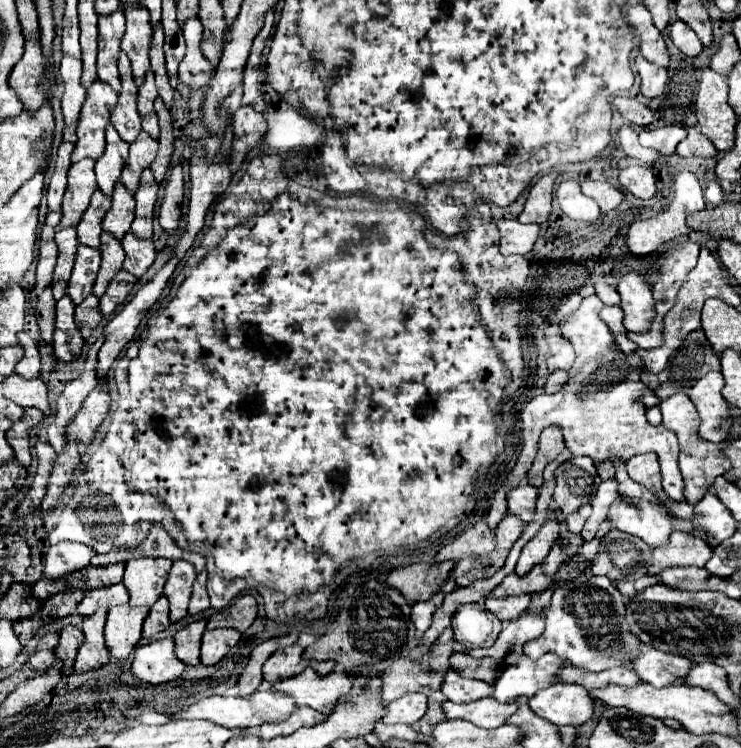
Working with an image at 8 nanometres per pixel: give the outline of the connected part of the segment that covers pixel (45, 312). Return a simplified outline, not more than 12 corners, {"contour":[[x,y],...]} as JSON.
{"contour":[[51,288],[39,294],[41,338],[51,344],[55,328],[55,298]]}

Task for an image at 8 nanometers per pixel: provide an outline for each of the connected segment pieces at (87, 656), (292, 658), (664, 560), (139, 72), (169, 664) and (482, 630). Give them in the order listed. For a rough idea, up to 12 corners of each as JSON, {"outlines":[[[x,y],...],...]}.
{"outlines":[[[107,610],[85,616],[75,672],[109,662],[103,636]],[[299,644],[277,650],[263,666],[269,682],[285,680],[305,668],[319,674],[335,662],[303,658]],[[673,532],[653,548],[647,574],[671,566],[703,568],[713,552],[707,542]],[[123,4],[127,30],[121,50],[141,86],[149,70],[153,26],[139,4]],[[175,640],[139,646],[131,670],[141,682],[179,678]],[[481,604],[453,614],[455,640],[467,650],[497,640],[501,620]]]}

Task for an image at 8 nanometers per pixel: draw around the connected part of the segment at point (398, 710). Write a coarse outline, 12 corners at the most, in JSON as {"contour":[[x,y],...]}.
{"contour":[[409,692],[387,704],[385,724],[415,724],[427,712],[427,698]]}

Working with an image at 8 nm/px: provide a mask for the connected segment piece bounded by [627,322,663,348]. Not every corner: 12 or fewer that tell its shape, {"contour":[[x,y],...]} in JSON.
{"contour":[[651,322],[643,334],[627,334],[639,348],[655,348],[663,342],[661,322]]}

